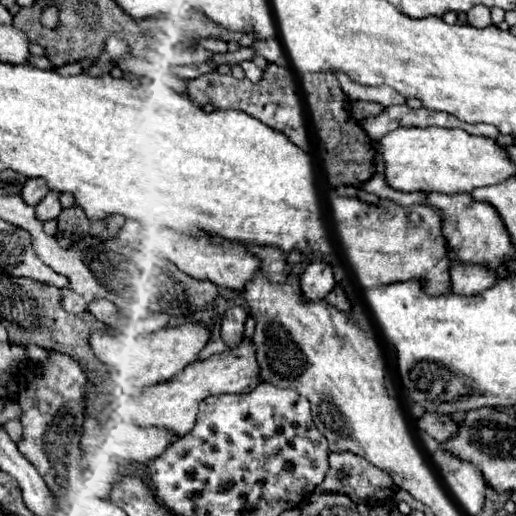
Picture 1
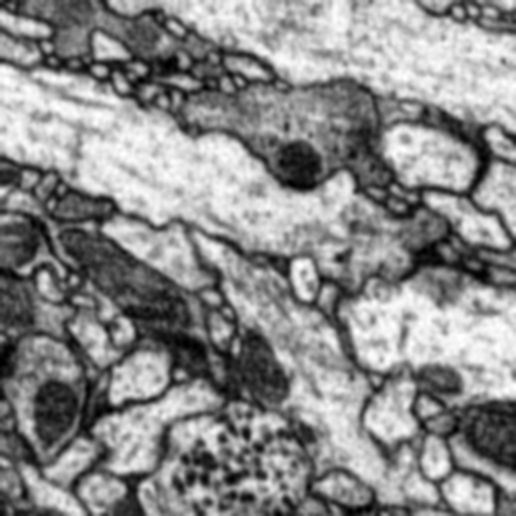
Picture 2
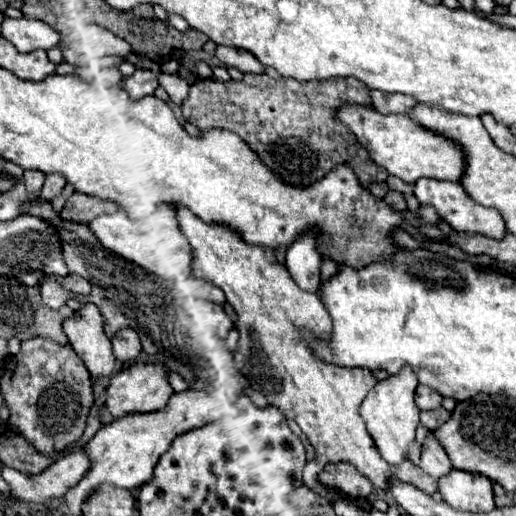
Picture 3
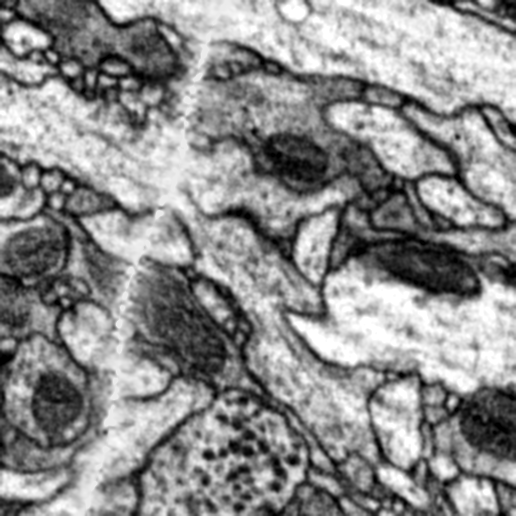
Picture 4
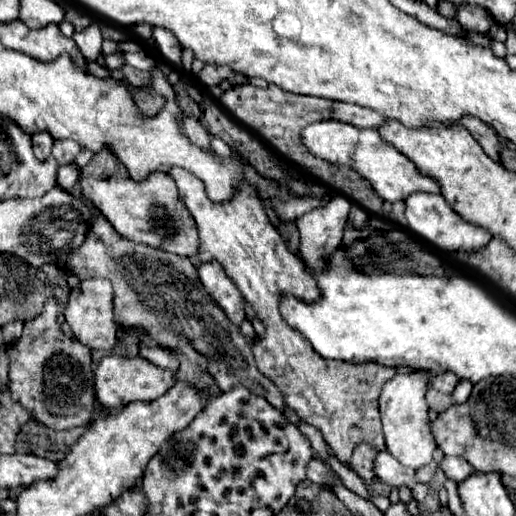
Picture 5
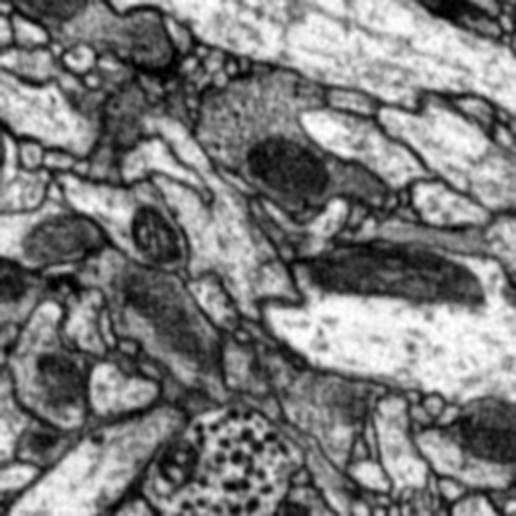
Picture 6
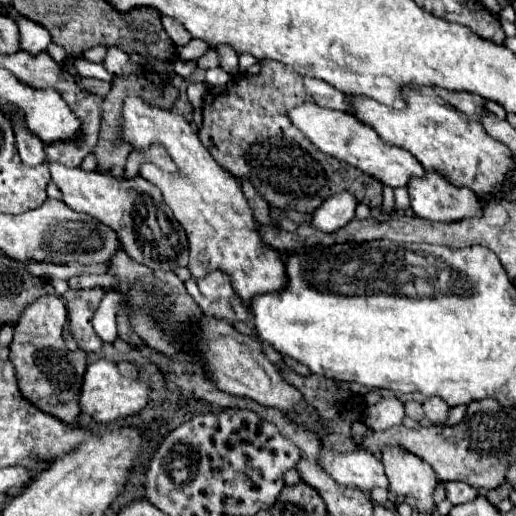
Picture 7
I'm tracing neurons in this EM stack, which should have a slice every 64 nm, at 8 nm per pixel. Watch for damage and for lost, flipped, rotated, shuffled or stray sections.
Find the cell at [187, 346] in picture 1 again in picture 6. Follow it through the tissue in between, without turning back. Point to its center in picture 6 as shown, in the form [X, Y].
[110, 393]

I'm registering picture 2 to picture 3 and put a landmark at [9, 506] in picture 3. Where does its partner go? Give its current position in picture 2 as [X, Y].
[6, 498]

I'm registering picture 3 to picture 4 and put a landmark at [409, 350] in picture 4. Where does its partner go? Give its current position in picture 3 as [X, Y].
[404, 351]

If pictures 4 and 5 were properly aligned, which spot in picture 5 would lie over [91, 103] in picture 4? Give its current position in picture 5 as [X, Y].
[103, 78]

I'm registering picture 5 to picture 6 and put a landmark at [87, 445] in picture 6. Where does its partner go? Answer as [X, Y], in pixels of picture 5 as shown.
[91, 439]

